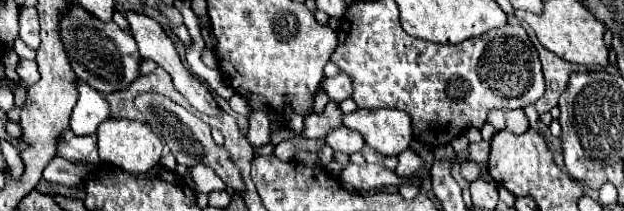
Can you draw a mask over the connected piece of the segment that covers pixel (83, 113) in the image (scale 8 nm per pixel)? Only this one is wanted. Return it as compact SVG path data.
M79 82L79 100L71 114L71 130L77 136L85 136L97 130L97 126L109 118L109 104L103 94L91 90L87 84Z

